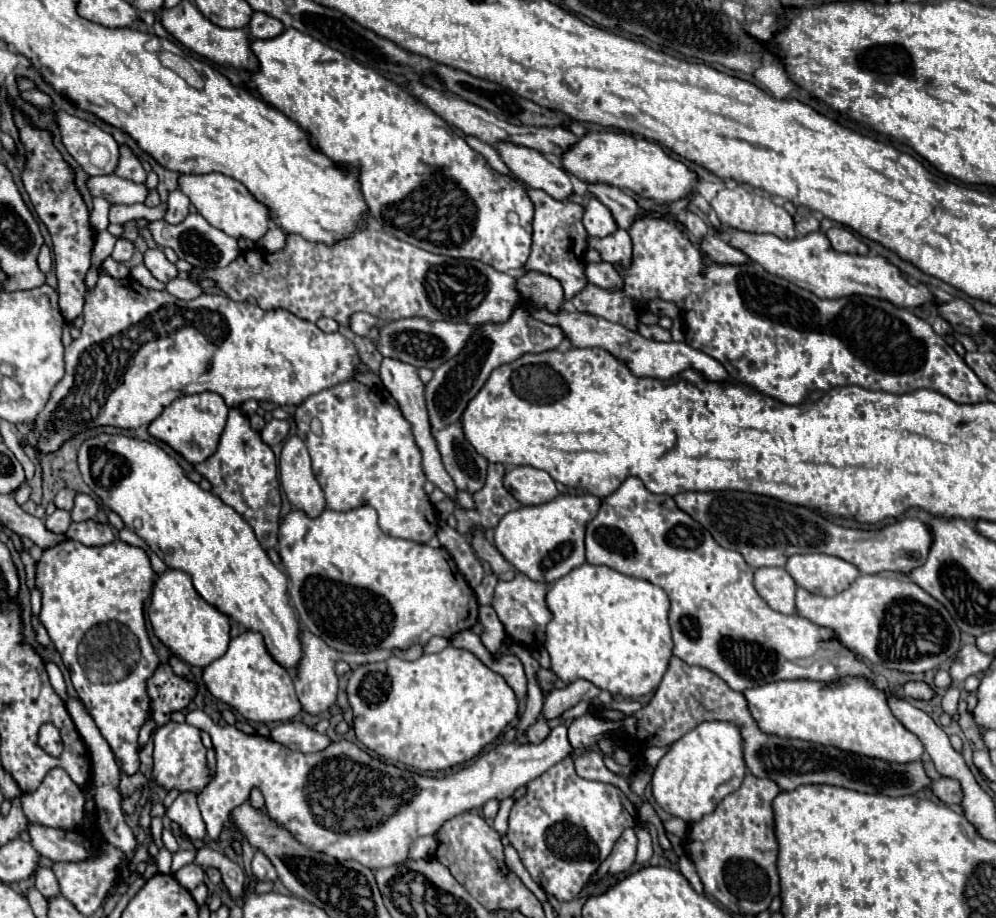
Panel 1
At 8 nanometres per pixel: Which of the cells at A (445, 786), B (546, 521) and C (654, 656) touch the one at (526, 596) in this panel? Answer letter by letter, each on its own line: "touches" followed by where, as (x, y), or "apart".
A: apart
B: touches (532, 579)
C: touches (550, 619)

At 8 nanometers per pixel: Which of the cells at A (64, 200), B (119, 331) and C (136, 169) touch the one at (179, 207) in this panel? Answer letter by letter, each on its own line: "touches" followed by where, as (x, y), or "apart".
A: apart
B: apart
C: apart

